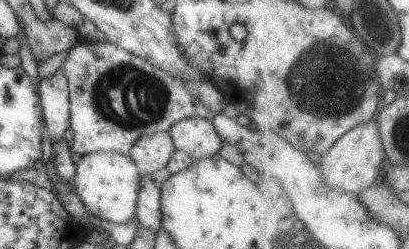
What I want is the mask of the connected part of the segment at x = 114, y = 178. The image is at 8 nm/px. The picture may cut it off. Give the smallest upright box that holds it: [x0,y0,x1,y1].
[73,152,141,223]

